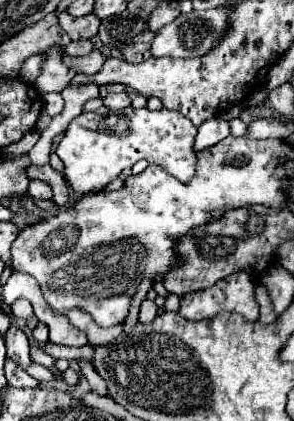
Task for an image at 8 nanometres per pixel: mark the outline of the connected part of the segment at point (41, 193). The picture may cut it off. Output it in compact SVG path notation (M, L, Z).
M31 180L29 182L29 196L35 198L35 200L51 200L53 198L53 190L43 180Z

